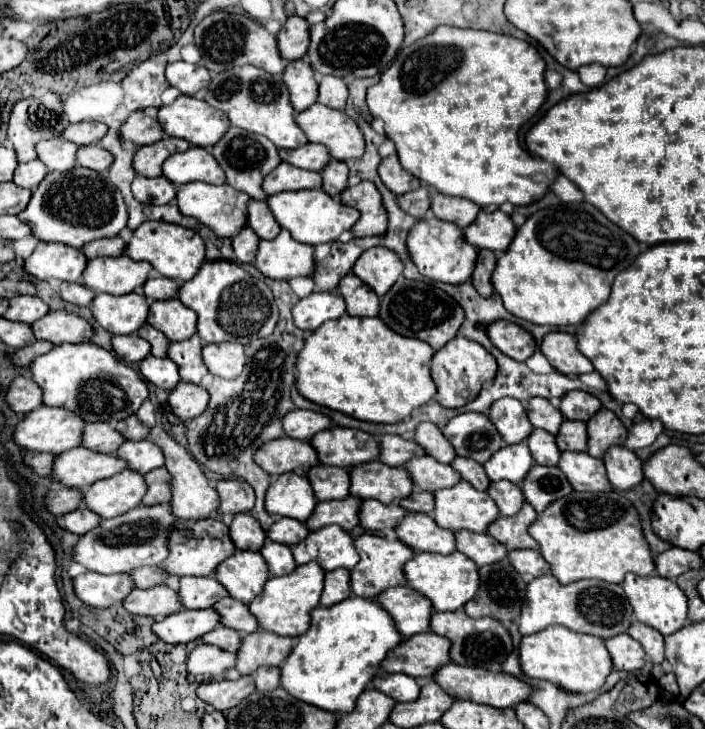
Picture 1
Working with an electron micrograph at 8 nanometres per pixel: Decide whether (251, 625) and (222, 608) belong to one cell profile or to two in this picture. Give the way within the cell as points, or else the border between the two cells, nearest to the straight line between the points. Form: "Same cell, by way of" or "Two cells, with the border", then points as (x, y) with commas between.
Same cell, by way of (235, 623)

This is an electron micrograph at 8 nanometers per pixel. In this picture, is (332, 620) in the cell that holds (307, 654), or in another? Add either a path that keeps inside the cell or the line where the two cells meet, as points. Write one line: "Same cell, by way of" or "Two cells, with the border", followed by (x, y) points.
Same cell, by way of (326, 640)

